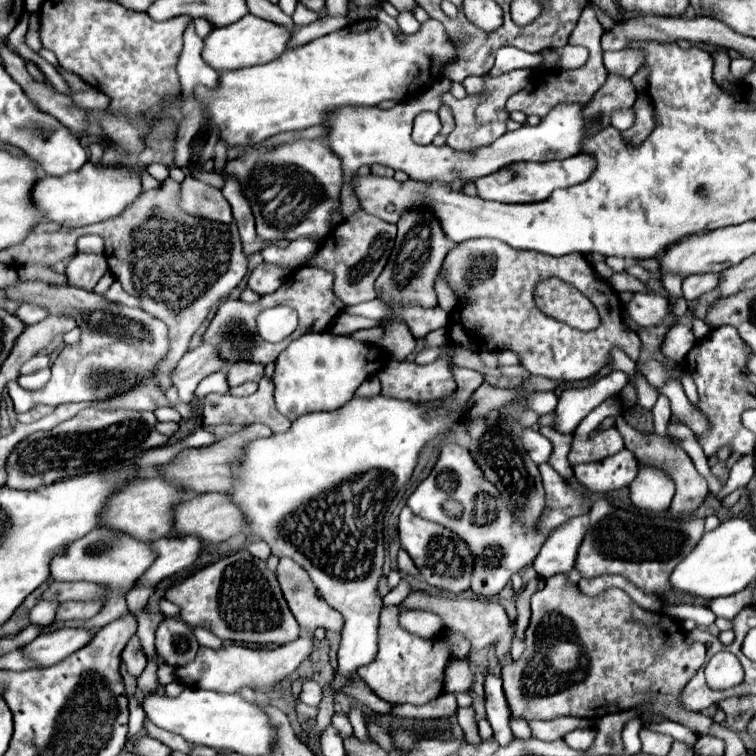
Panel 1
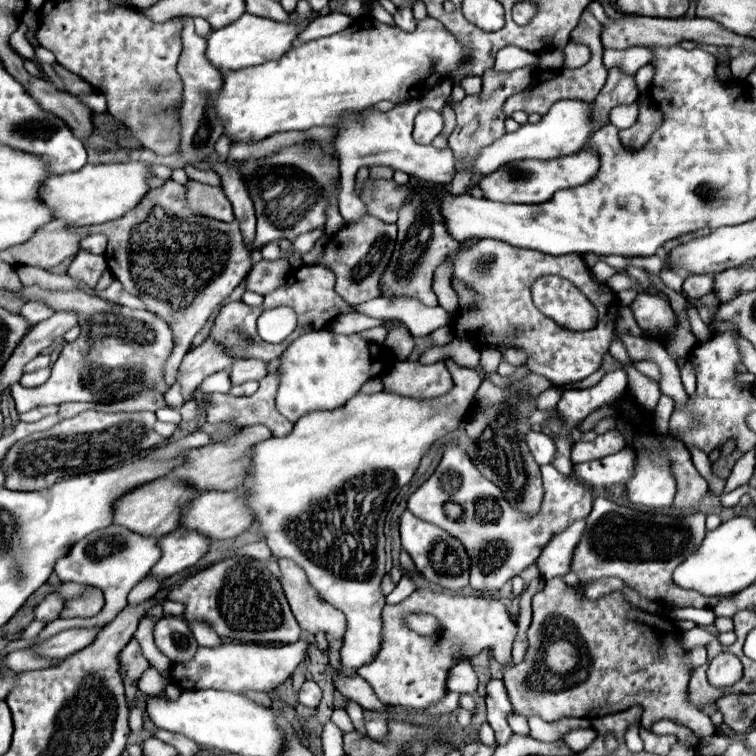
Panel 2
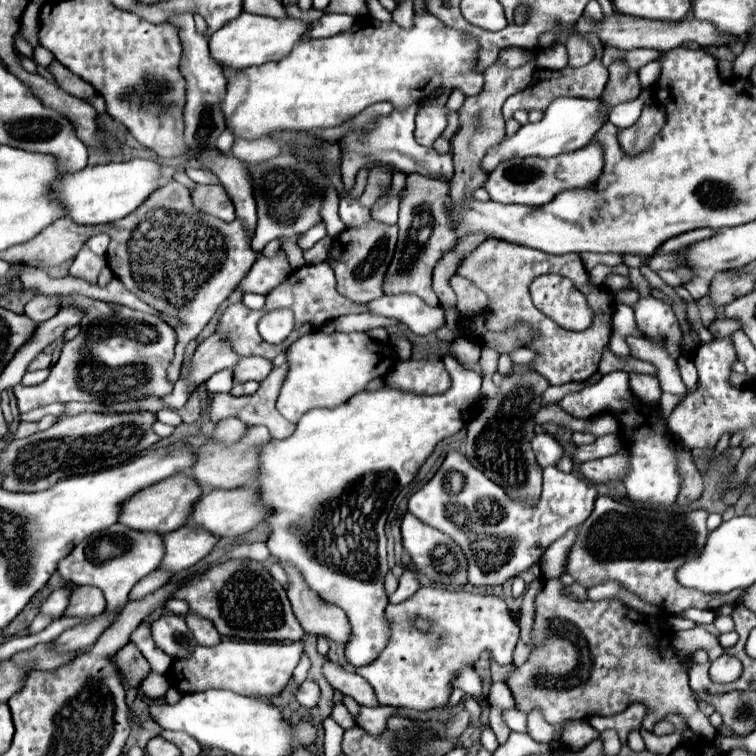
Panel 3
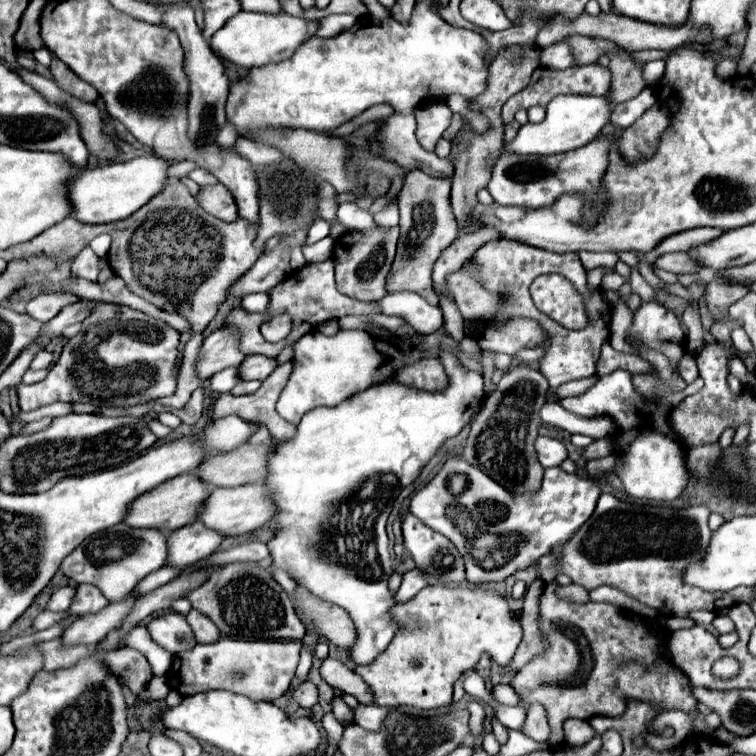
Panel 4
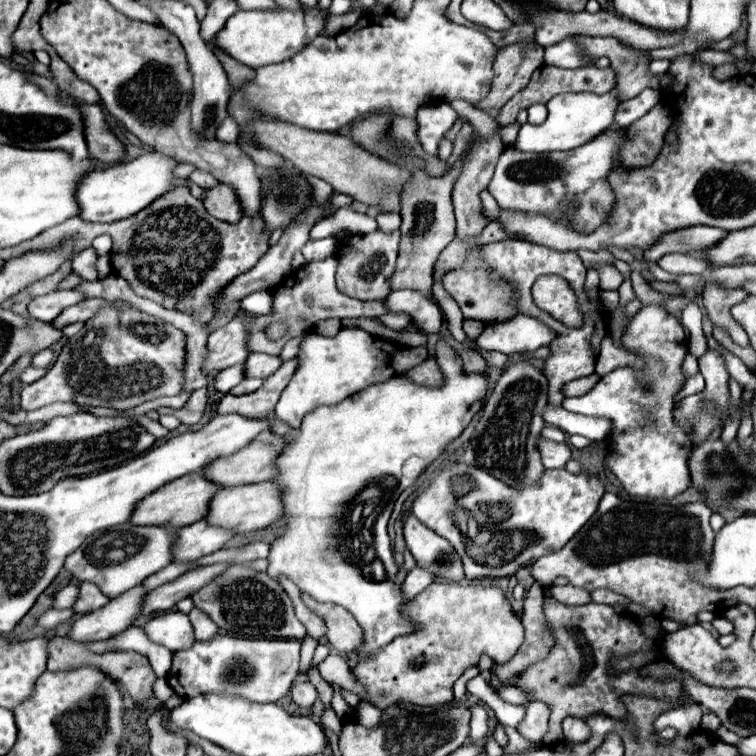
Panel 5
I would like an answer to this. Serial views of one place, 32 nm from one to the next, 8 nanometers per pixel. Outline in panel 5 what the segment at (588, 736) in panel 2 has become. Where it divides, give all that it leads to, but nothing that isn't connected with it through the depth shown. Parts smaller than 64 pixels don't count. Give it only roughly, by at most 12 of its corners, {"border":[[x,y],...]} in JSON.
{"border":[[580,718],[564,720],[568,742],[586,742],[590,728]]}

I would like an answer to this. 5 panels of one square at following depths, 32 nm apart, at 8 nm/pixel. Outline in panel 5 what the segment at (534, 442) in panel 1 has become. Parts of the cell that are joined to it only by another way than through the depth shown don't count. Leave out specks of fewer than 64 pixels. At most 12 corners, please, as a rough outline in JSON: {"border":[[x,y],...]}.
{"border":[[540,438],[544,468],[564,468],[570,450],[562,442]]}

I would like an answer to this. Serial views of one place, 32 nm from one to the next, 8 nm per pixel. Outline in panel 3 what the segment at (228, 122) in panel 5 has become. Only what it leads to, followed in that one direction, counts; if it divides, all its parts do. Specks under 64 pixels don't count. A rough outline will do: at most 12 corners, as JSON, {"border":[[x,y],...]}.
{"border":[[228,130],[218,136],[218,152],[228,154],[234,134]]}

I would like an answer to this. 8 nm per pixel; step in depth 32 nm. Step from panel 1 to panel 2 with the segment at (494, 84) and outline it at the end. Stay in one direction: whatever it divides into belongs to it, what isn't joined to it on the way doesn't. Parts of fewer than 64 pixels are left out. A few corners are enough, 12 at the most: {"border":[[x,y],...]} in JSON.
{"border":[[532,68],[484,72],[480,94],[454,104],[448,146],[472,160],[504,130],[504,102]]}

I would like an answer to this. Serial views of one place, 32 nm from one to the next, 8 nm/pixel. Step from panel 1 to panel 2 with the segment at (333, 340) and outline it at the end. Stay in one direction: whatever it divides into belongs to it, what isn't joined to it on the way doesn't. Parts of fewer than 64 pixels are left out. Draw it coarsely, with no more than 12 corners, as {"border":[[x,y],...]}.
{"border":[[308,332],[280,356],[276,406],[296,422],[344,406],[394,362],[358,334]]}

